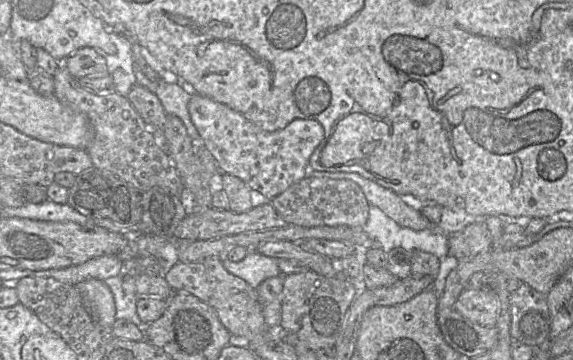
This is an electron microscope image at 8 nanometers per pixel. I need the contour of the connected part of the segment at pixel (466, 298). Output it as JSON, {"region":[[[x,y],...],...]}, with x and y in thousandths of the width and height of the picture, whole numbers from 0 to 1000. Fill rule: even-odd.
{"region":[[[813,797],[799,822],[792,856],[825,897],[862,908],[869,881],[869,842],[864,811]]]}

